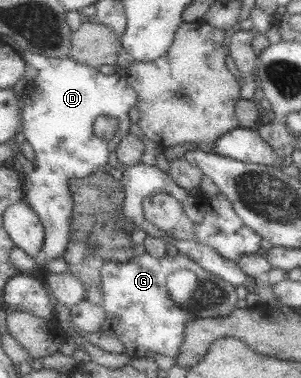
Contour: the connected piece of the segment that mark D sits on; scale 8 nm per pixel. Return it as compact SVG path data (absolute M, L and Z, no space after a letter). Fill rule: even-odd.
M24 52L25 60L36 69L39 74L30 82L28 95L30 101L26 101L23 108L23 126L21 127L27 141L32 145L36 153L36 167L25 179L25 199L34 211L40 216L45 228L45 243L43 252L46 255L46 263L63 257L68 250L71 241L72 216L74 215L74 199L70 191L70 179L91 176L96 170L107 167L110 161L110 153L117 151L120 142L130 134L130 109L139 107L140 93L134 89L126 79L124 72L116 70L112 75L100 73L98 68L92 65L84 65L83 62L70 59L70 57L46 57L41 53ZM100 116L110 116L120 121L118 132L110 140L98 137L95 132L96 119Z

